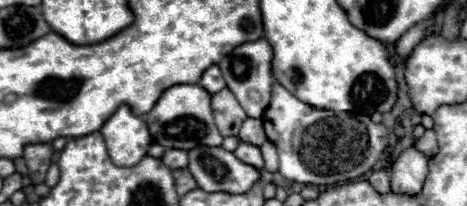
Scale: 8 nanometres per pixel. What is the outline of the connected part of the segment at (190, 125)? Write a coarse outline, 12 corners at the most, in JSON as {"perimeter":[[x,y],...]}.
{"perimeter":[[178,84],[146,114],[154,142],[222,144],[212,96]]}

